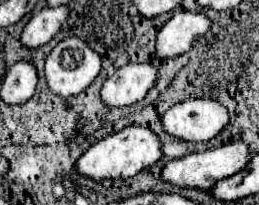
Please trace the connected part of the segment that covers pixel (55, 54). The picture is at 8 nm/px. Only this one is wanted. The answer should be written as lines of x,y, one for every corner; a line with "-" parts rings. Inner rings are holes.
68,36
46,58
46,80
52,94
76,96
86,90
102,70
102,58
82,38

